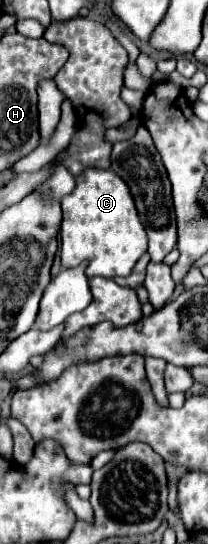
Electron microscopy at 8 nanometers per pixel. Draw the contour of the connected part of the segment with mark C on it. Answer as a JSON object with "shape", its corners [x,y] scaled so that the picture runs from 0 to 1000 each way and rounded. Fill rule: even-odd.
{"shape":[[[404,311],[365,325],[365,344],[298,366],[298,414],[288,414],[288,472],[298,491],[375,491],[394,480],[423,480],[413,506],[423,509],[606,509],[673,469],[702,461],[702,425],[663,403],[663,388],[644,381],[615,340],[538,318],[538,311]]]}

